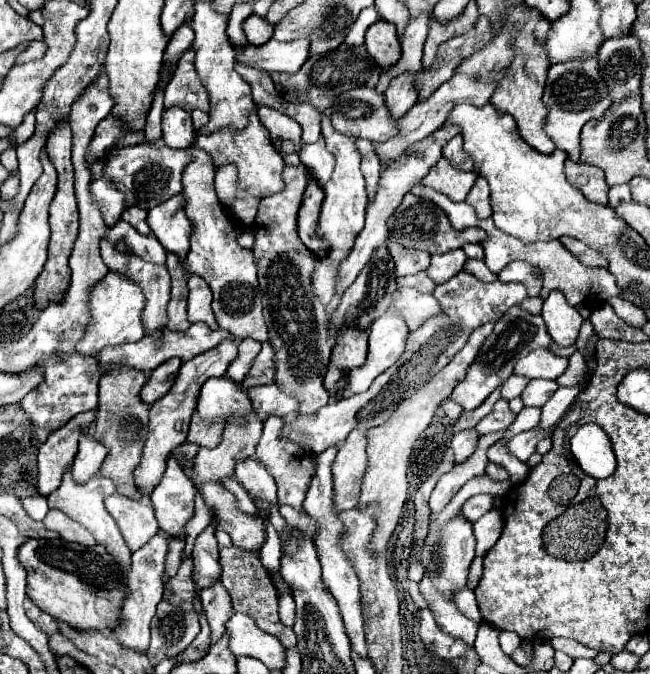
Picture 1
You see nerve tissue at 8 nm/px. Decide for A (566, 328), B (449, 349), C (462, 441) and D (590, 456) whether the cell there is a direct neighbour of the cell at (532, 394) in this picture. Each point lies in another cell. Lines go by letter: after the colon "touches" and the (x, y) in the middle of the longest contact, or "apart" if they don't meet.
A: apart
B: apart
C: apart
D: apart

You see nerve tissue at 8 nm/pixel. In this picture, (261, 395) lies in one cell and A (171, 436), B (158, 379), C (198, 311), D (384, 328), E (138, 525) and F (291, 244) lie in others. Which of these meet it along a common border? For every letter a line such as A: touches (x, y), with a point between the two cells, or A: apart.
A: apart
B: apart
C: apart
D: apart
E: apart
F: touches (290, 395)

